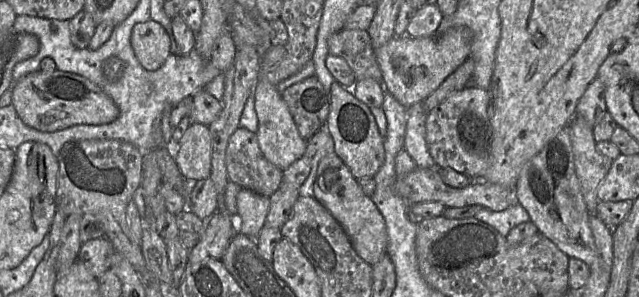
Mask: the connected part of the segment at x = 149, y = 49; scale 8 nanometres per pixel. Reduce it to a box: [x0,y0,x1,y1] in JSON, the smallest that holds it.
[130,20,171,71]

